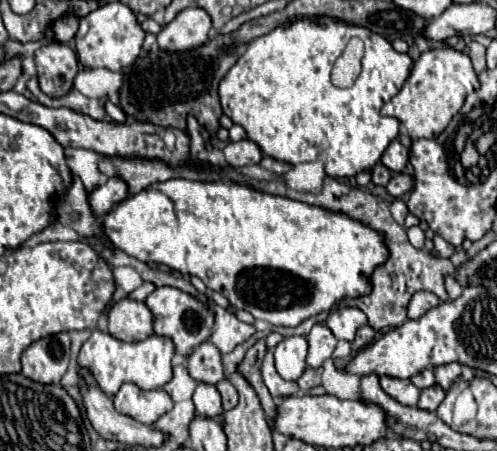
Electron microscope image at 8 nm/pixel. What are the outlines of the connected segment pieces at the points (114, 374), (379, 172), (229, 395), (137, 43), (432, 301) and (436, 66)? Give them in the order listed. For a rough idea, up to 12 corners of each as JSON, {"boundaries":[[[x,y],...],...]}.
{"boundaries":[[[94,330],[86,368],[106,396],[126,382],[142,390],[172,378],[174,344],[162,336],[120,342]],[[382,162],[372,168],[372,182],[386,186],[392,172]],[[224,378],[216,384],[222,394],[222,408],[238,404],[236,388]],[[126,4],[80,18],[76,54],[118,72],[140,56],[144,30]],[[416,292],[408,302],[408,318],[424,316],[440,300],[430,292]],[[424,52],[380,108],[412,140],[436,138],[478,76],[464,52]]]}

